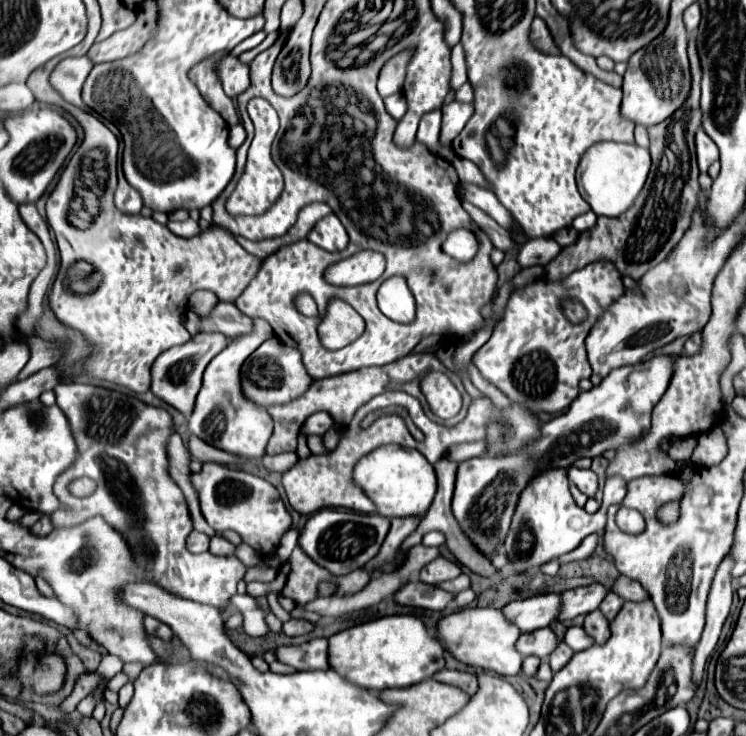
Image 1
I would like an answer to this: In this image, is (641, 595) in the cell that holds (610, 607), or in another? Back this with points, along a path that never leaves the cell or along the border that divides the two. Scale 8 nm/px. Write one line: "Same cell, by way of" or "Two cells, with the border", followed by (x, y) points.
Two cells, with the border (611, 589), (614, 593), (620, 595), (620, 597), (623, 597), (627, 602)

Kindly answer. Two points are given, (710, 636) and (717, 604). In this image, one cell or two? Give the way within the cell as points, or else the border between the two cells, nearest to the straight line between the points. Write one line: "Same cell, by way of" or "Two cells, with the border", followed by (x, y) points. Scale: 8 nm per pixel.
Same cell, by way of (715, 620)

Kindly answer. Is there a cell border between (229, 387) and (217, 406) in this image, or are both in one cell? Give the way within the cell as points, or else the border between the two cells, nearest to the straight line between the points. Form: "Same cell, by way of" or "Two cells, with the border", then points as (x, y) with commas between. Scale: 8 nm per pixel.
Same cell, by way of (219, 393)

